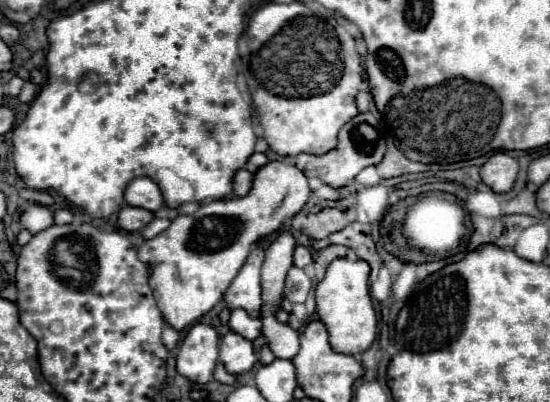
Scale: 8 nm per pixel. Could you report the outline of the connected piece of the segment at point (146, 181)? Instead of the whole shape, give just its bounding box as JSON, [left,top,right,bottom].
[125,178,165,212]

